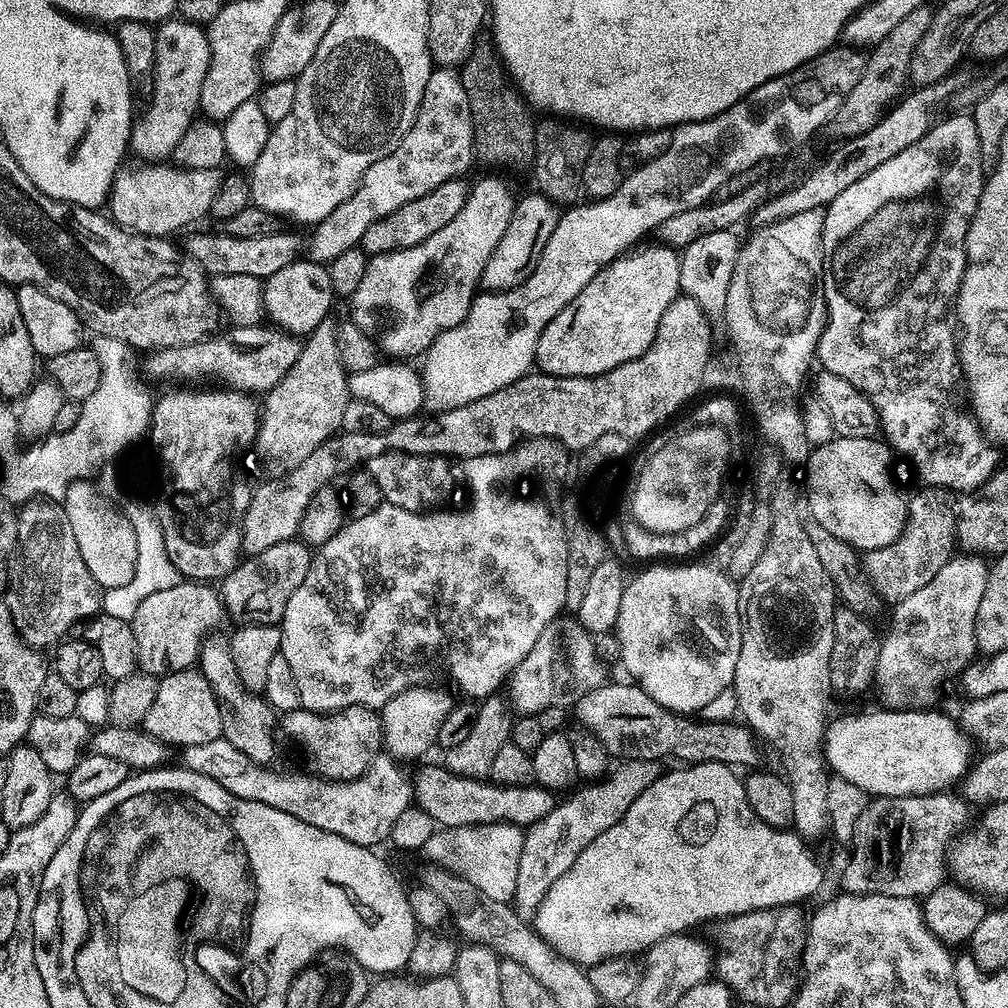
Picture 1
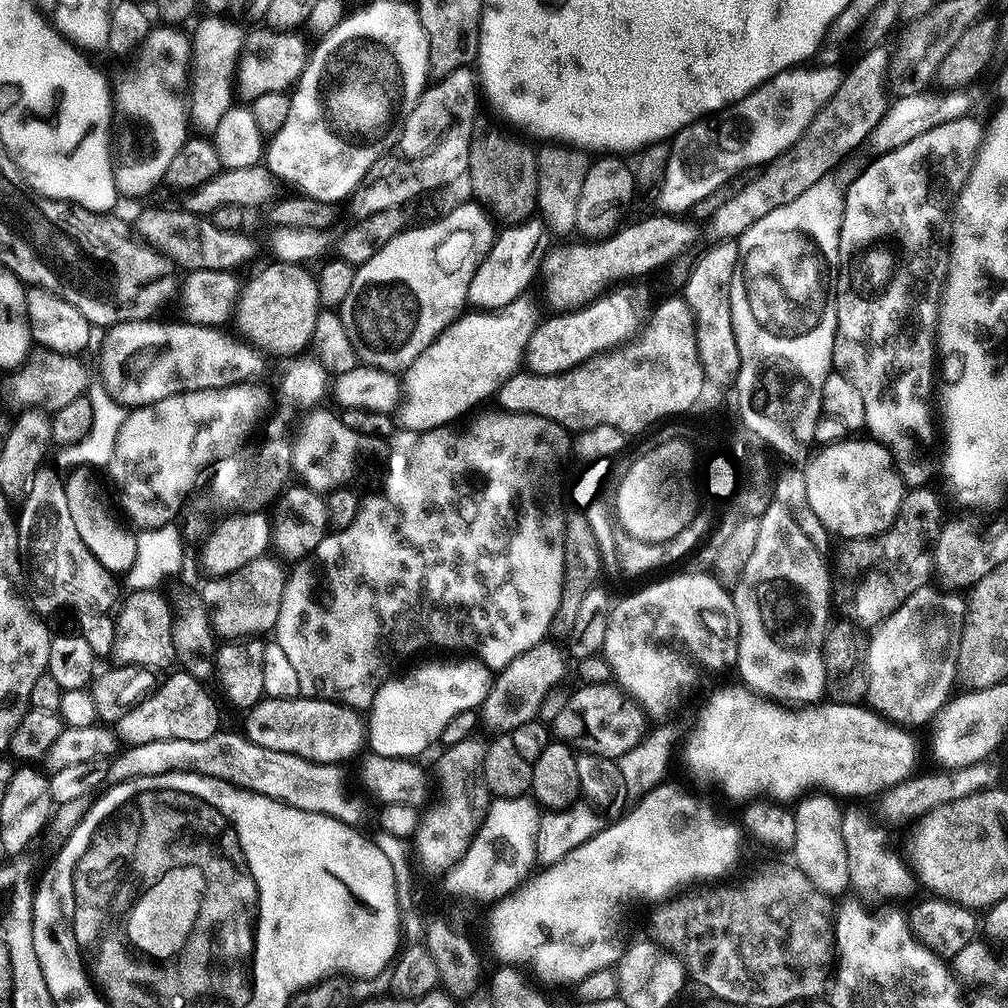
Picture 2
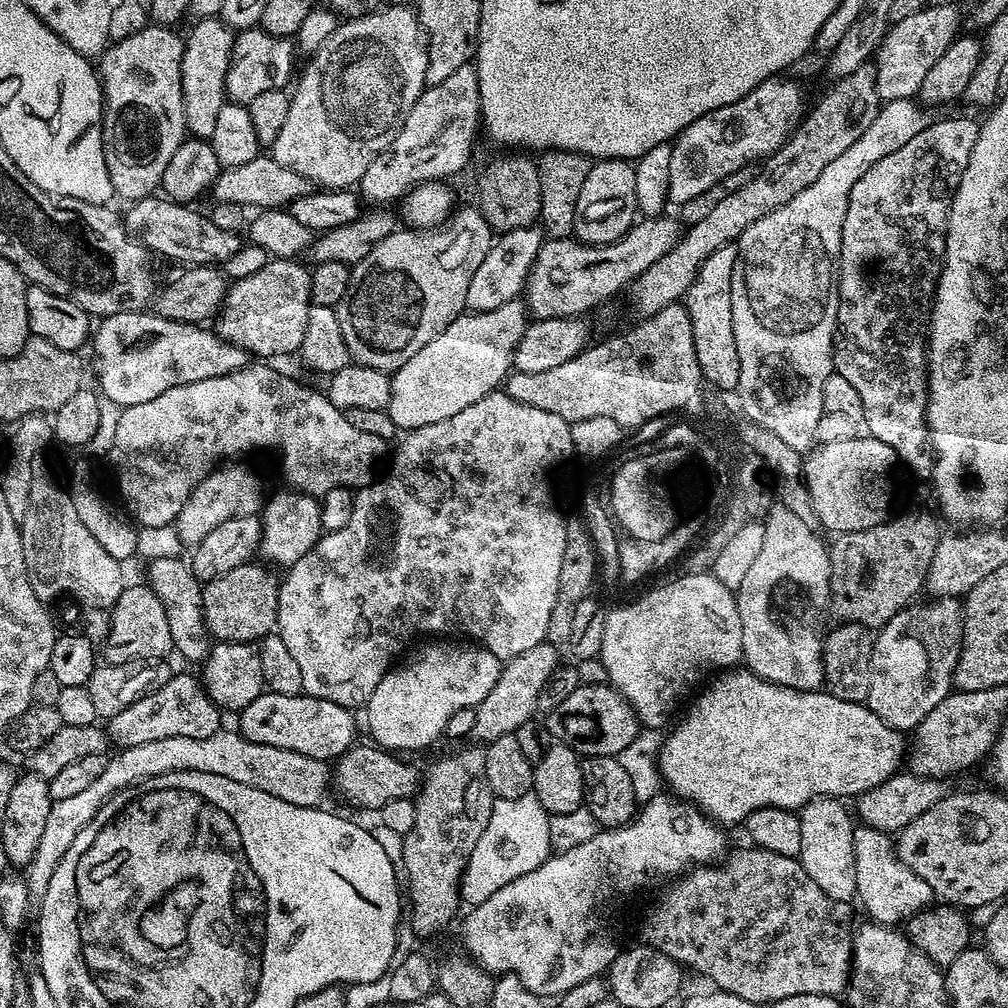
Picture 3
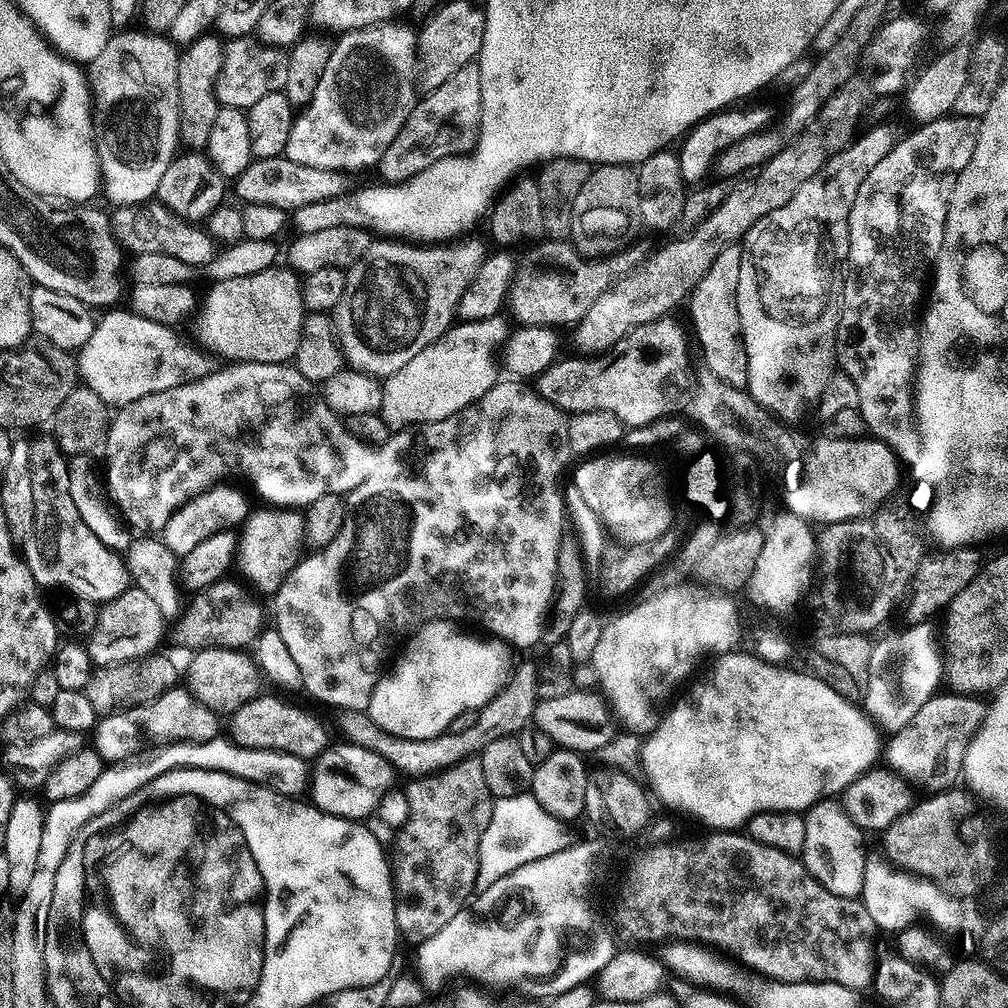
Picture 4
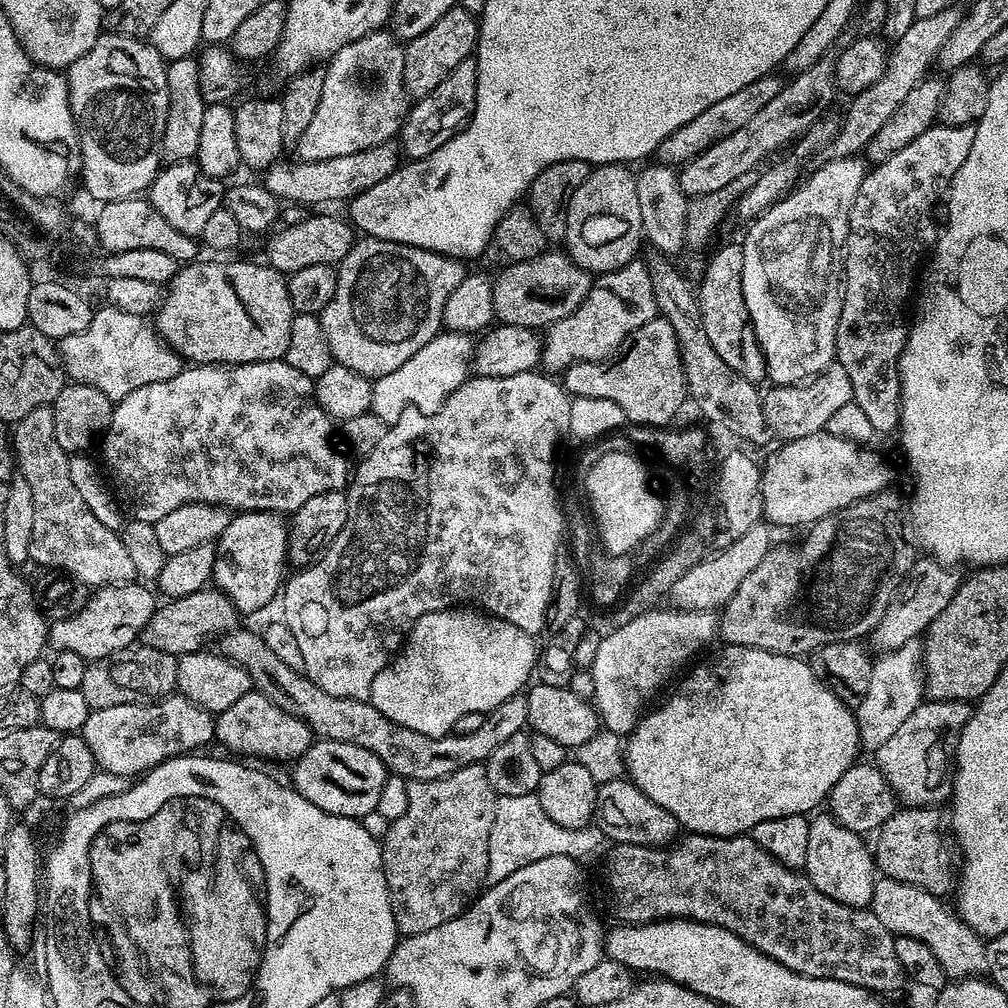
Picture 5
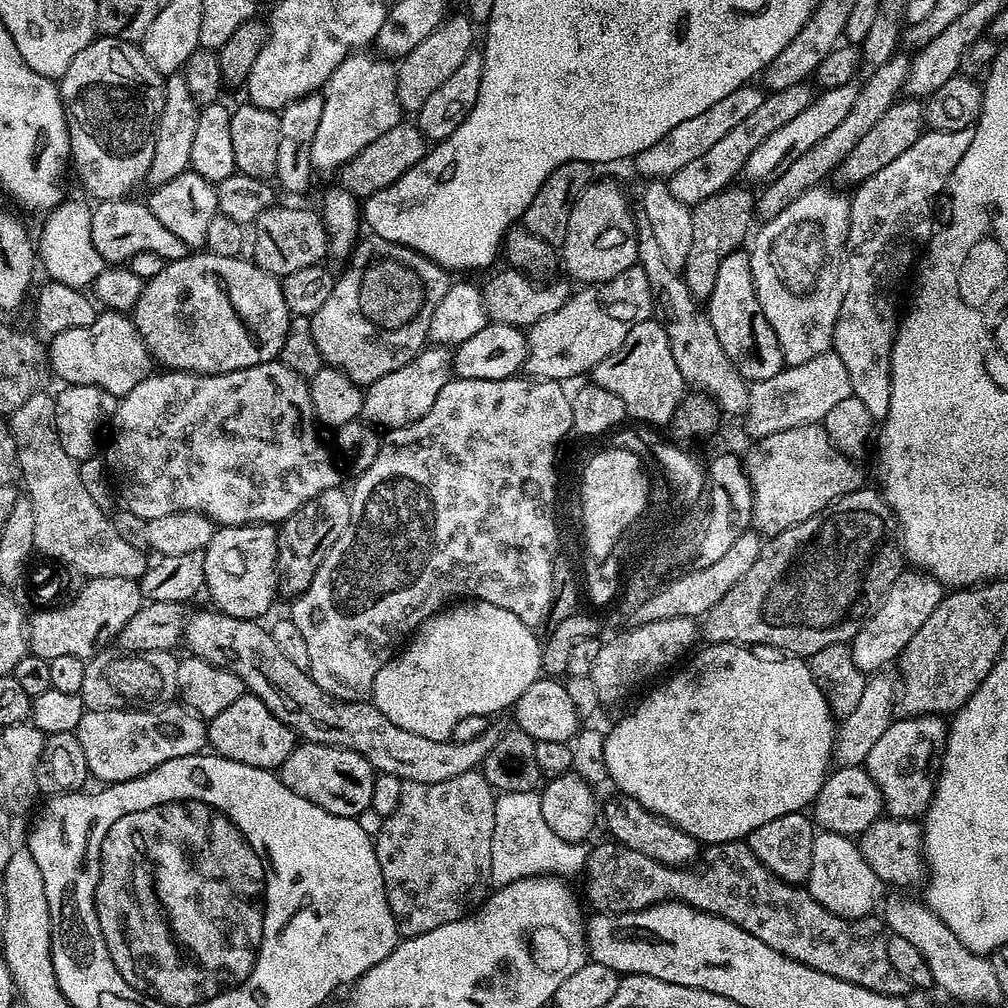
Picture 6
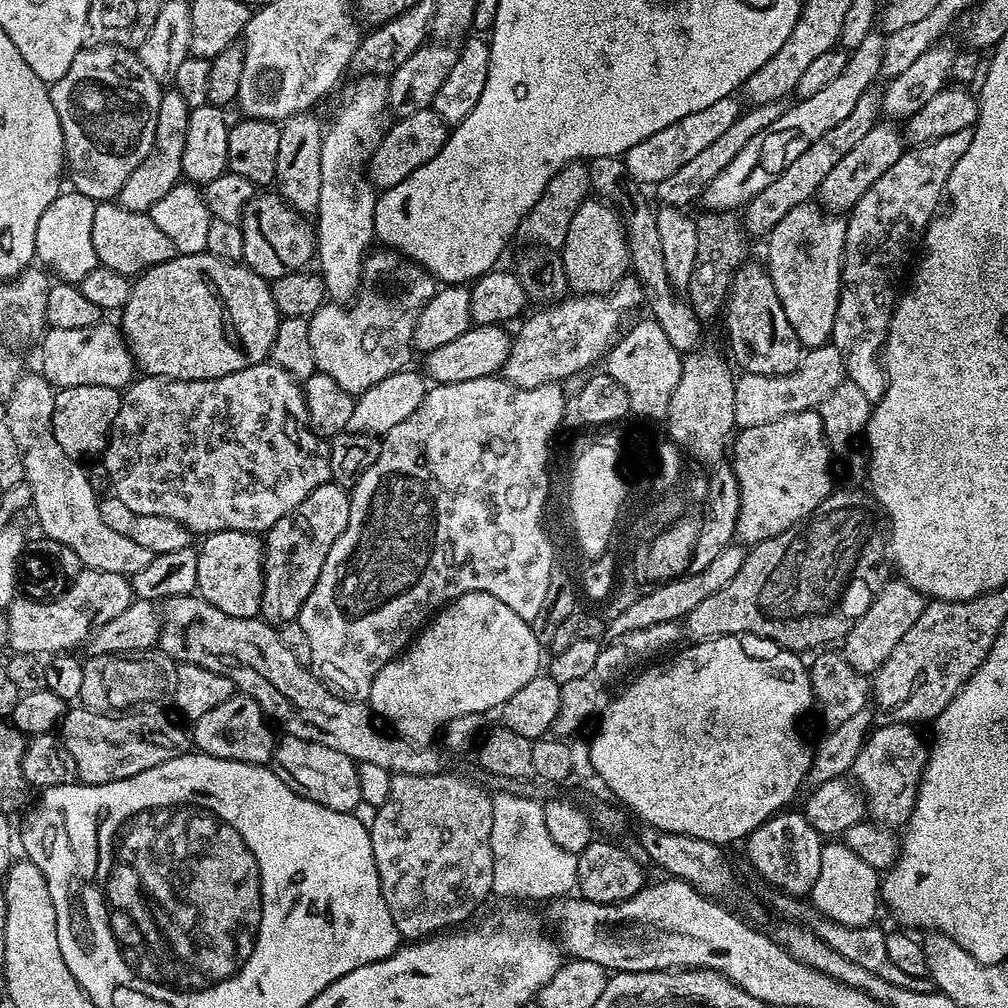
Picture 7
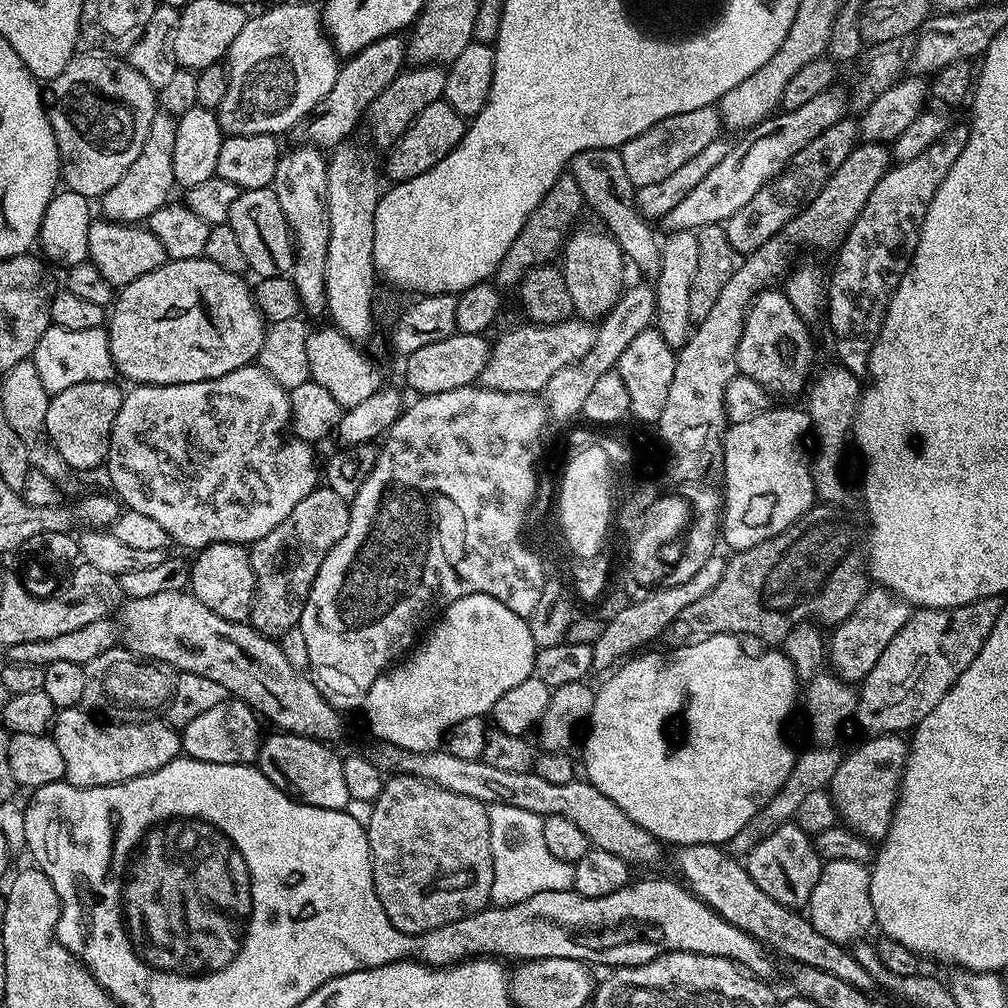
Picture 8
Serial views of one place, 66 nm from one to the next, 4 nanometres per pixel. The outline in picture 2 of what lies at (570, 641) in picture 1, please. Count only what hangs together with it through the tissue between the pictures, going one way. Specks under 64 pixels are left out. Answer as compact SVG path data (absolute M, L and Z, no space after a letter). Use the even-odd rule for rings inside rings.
M545 642L535 644L530 650L518 654L505 668L499 669L491 681L482 705L482 720L493 728L493 733L510 734L522 722L530 722L541 715L540 707L544 699L564 680L568 664L564 661L565 649L556 644Z

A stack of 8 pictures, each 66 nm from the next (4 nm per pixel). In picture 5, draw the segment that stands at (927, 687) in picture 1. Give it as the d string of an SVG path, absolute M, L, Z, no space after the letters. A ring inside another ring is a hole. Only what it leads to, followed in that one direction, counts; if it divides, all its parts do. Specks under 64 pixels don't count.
M919 639L906 642L893 652L877 655L870 670L870 686L866 686L866 698L855 705L854 715L861 749L876 753L897 732L898 726L914 714L914 710L925 699L924 674L922 671L922 644Z

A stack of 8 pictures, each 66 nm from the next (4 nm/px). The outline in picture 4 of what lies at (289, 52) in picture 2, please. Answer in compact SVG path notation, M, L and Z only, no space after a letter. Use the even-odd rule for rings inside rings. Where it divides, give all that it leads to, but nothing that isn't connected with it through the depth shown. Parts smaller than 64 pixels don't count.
M233 36L225 39L222 45L220 69L214 82L214 94L219 107L247 110L265 94L284 91L289 57L285 49L261 44L247 36Z

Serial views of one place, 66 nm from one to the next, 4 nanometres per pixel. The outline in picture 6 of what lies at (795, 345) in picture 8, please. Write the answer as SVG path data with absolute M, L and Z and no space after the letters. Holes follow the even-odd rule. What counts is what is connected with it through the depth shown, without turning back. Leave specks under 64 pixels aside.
M737 250L722 258L718 269L718 278L715 279L717 290L732 288L724 300L724 309L720 312L719 291L714 291L706 301L706 311L710 326L719 329L722 348L737 370L748 382L772 378L784 370L784 355L780 349L778 338L774 330L768 325L768 320L762 314L756 291L752 285L750 274L750 258L747 251Z

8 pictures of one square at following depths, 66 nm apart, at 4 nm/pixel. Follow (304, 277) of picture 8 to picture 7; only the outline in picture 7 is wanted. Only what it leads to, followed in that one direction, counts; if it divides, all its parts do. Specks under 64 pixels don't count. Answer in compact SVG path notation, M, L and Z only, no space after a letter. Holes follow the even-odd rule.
M297 112L283 121L278 142L274 186L281 199L301 215L312 216L321 198L321 138L324 124L312 112Z

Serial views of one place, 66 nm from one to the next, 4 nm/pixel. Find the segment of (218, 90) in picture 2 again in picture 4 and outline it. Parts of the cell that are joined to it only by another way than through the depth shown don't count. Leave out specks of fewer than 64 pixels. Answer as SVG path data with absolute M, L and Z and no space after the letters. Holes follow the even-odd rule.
M205 34L183 45L178 58L178 106L180 107L180 141L185 149L204 150L208 147L211 124L217 110L214 82L220 69L222 40L219 35Z

